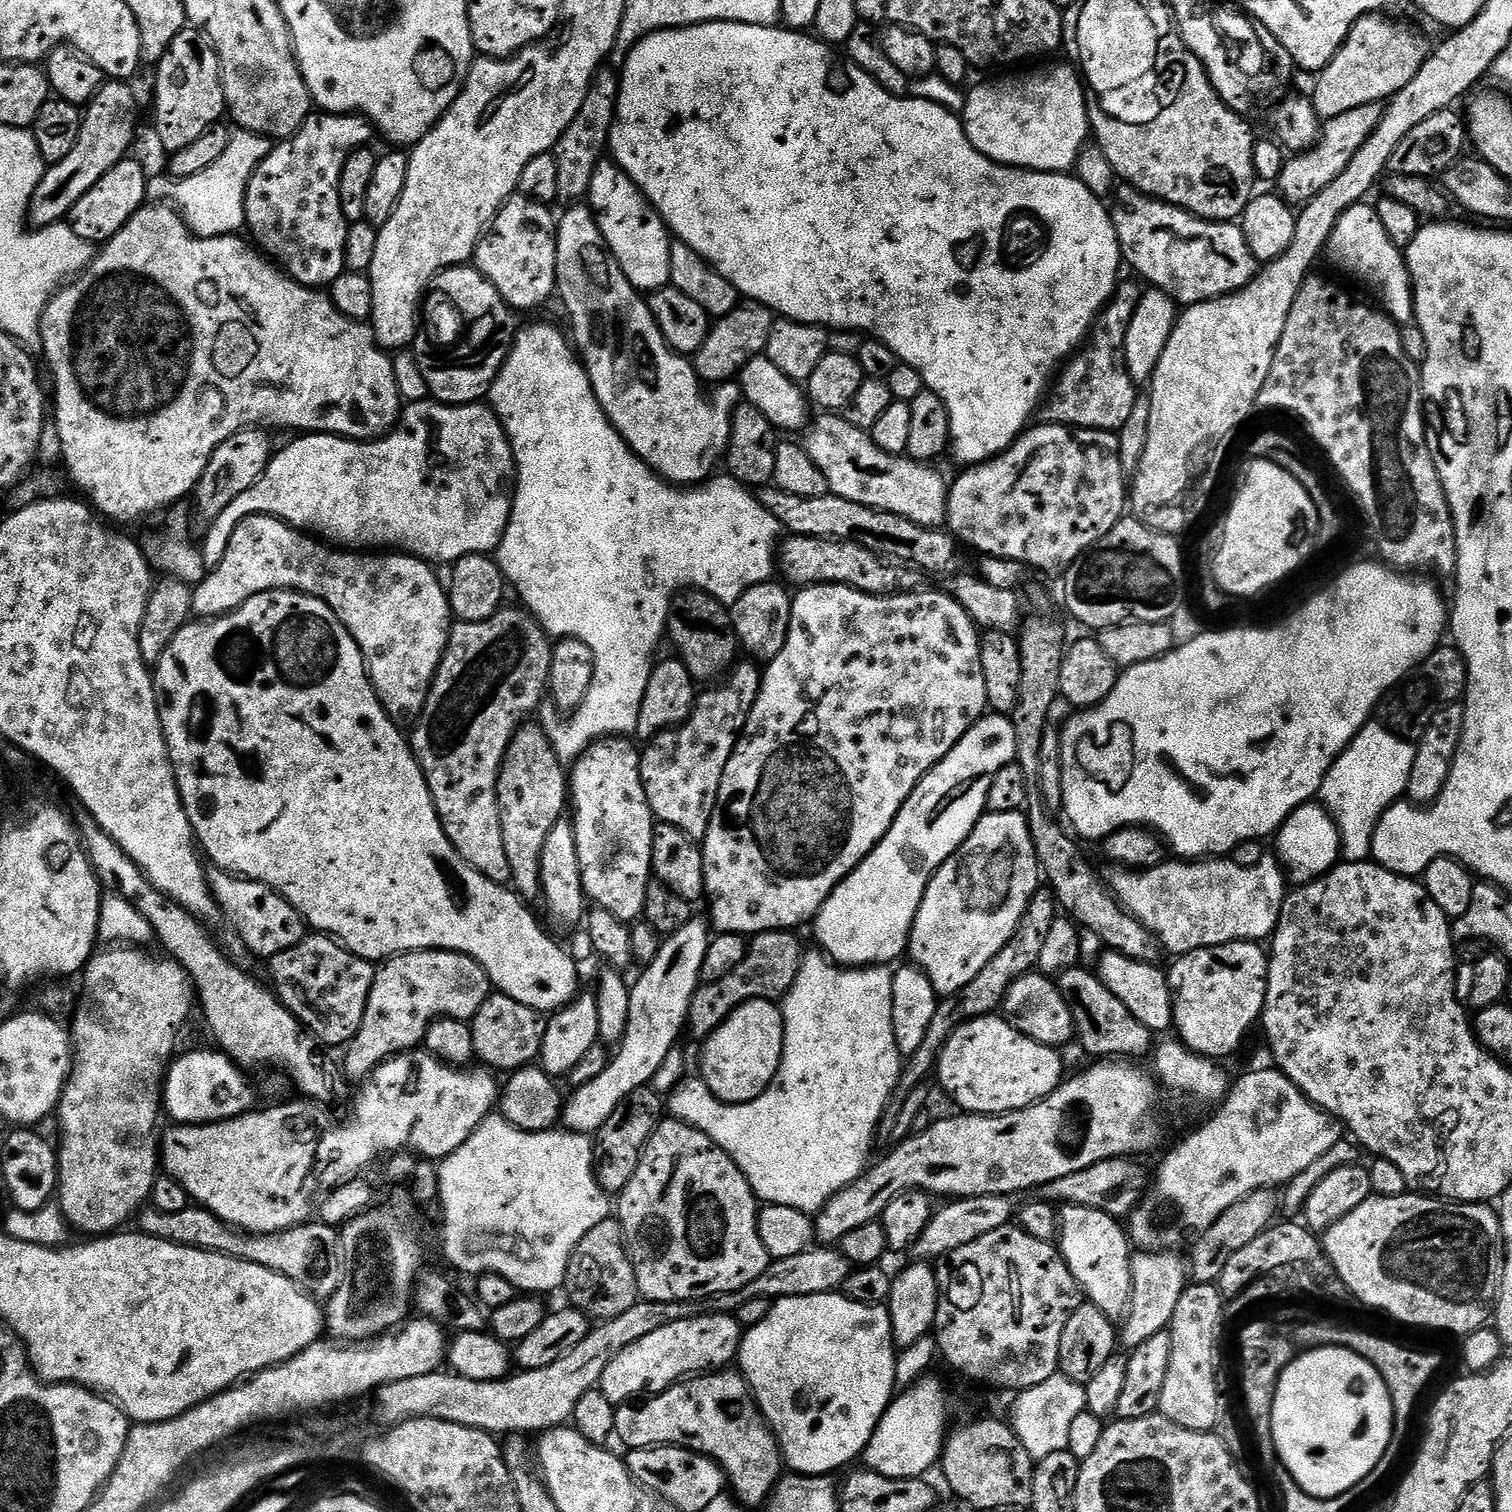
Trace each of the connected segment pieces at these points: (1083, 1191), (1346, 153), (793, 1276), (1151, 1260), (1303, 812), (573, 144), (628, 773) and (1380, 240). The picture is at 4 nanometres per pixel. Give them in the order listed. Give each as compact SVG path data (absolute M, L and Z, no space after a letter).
M1121 1158L1118 1160L1103 1160L1094 1166L1086 1166L1086 1170L1078 1170L1078 1174L1066 1174L1066 1178L1058 1178L1054 1182L1045 1184L1042 1189L1042 1196L1045 1201L1056 1206L1067 1206L1077 1204L1094 1210L1102 1210L1106 1214L1117 1218L1124 1218L1131 1214L1136 1208L1136 1203L1144 1197L1144 1193L1150 1187L1150 1176L1144 1173L1140 1164L1135 1164L1135 1159Z
M1367 104L1357 106L1355 110L1346 110L1346 114L1338 114L1338 118L1323 121L1316 143L1301 151L1301 156L1296 156L1293 160L1292 157L1285 159L1284 169L1278 181L1279 195L1289 205L1303 206L1322 190L1326 190L1326 186L1330 186L1330 182L1334 182L1334 178L1338 178L1338 174L1342 174L1342 170L1350 166L1350 158L1358 154L1362 142L1366 142L1366 138L1376 129L1381 111L1380 104Z
M813 1246L802 1254L794 1254L791 1258L772 1260L750 1286L737 1292L728 1292L725 1296L717 1296L711 1301L711 1311L716 1314L732 1314L742 1306L742 1302L750 1302L750 1298L764 1298L773 1302L791 1296L809 1296L810 1294L826 1294L843 1289L846 1278L854 1270L854 1265L840 1253L836 1246Z
M1137 1251L1132 1257L1130 1274L1132 1275L1132 1303L1126 1309L1122 1327L1118 1332L1118 1344L1121 1349L1131 1350L1142 1346L1154 1334L1165 1331L1174 1318L1174 1306L1186 1287L1186 1268L1180 1265L1179 1255L1172 1252Z
M1309 802L1295 808L1280 831L1275 833L1275 840L1274 852L1280 861L1280 867L1284 869L1285 877L1296 886L1325 876L1341 859L1338 828L1332 820L1332 815L1319 802Z
M601 67L588 87L586 98L582 98L582 110L570 122L570 126L558 138L552 157L558 170L557 201L564 206L572 206L583 201L590 190L590 178L594 178L594 170L601 163L608 147L608 135L616 117L616 99L620 93L620 82L617 73L611 67Z
M600 738L575 757L576 765L570 768L570 819L585 897L618 920L636 922L644 915L648 886L654 880L654 817L642 786L641 749L630 741Z
M1371 203L1353 204L1338 218L1328 239L1326 256L1332 259L1334 267L1341 268L1346 275L1353 276L1360 284L1365 284L1380 299L1379 307L1397 325L1407 326L1413 323L1416 301L1404 253L1394 242L1390 242L1390 234L1386 234L1386 229Z

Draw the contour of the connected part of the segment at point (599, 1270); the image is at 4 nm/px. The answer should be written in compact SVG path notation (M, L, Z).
M609 1218L598 1222L598 1226L594 1226L594 1230L590 1230L582 1242L578 1242L568 1263L563 1291L568 1292L569 1305L579 1308L596 1322L618 1318L636 1304L636 1275L624 1249L619 1219Z

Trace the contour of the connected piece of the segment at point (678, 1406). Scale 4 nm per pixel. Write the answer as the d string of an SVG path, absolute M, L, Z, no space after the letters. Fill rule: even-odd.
M736 1370L696 1374L643 1402L619 1405L614 1436L628 1450L675 1446L709 1456L724 1472L731 1495L748 1510L767 1501L782 1475L780 1445L756 1407L743 1375Z

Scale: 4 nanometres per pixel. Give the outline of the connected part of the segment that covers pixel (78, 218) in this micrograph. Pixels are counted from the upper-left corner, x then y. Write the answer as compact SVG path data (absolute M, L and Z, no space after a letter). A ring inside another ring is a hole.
M132 159L120 160L114 170L102 174L102 178L98 178L98 182L94 182L94 186L90 186L90 190L86 190L86 194L82 194L82 198L78 198L78 202L74 202L68 212L66 224L72 227L72 232L78 239L85 240L85 245L107 244L110 238L114 238L114 234L118 234L118 230L122 230L122 226L126 226L126 222L130 222L139 208L145 207L148 176L144 173L143 166Z

